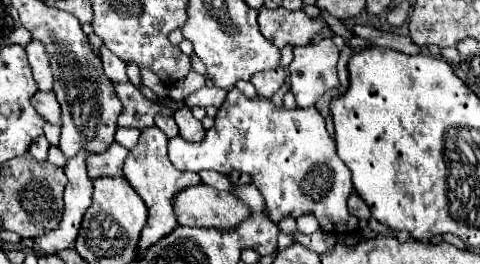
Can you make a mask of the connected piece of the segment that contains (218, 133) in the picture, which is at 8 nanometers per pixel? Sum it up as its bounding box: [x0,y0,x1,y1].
[168,88,358,234]

